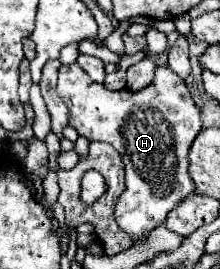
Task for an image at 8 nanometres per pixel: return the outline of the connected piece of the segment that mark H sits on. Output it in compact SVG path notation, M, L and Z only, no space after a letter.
M72 63L72 65L60 65L58 93L70 109L68 123L76 127L78 135L86 137L88 141L106 141L114 145L116 151L122 153L122 161L126 165L126 191L124 195L120 195L114 215L118 225L130 237L134 237L136 243L146 241L150 231L160 223L164 223L170 207L176 207L180 199L188 197L194 191L192 179L188 175L188 151L192 141L200 133L202 123L200 123L200 111L192 101L186 83L172 69L158 65L154 71L154 79L148 87L140 91L130 91L130 89L110 91L104 87L104 83L92 81L80 65Z

